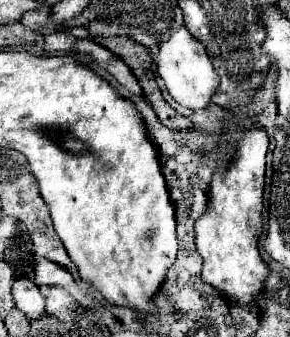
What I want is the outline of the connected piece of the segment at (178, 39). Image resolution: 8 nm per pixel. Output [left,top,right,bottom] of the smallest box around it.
[155,27,219,109]

